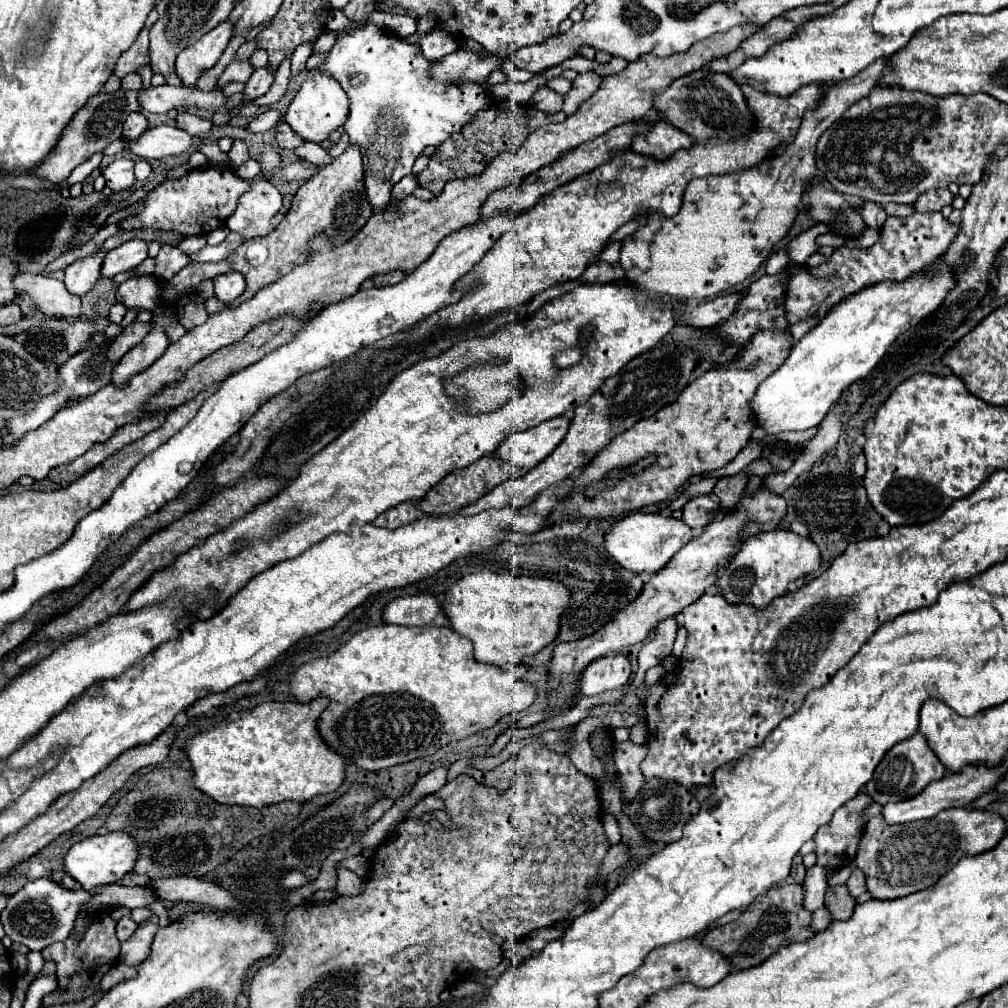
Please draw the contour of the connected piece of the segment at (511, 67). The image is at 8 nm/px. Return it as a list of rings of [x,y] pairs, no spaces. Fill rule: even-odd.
[[[512,59],[504,61],[504,65],[502,65],[502,71],[504,71],[504,73],[510,77],[510,81],[514,81],[514,83],[526,83],[526,81],[530,81],[530,79],[534,77],[534,73],[518,69],[518,67],[514,65],[514,61],[512,61]]]

